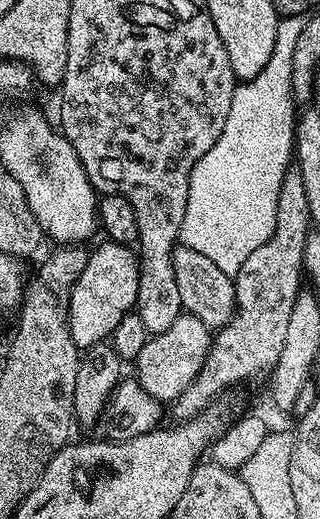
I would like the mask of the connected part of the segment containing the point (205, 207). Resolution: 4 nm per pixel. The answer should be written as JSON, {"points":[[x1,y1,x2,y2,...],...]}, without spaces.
{"points":[[277,51,274,54,270,54,270,60,266,62,266,66,263,67,260,74,249,80,237,83,234,90,234,98,230,102,230,114,226,118,226,126,222,126,222,134,218,138,218,142,214,142,214,146,210,146,210,150,206,150,206,154,202,154,202,158,196,163,191,176,188,177,190,190,188,191,188,201,186,202,186,214,180,227,180,240,186,246,190,246,190,250,198,250,198,254,206,254,206,258,210,258,210,262,214,262,214,266,218,266,218,270,222,270,227,276,235,277,236,272,242,266,242,262,246,262,246,258,250,258,250,254,254,254,254,250,258,250,258,246,262,246,270,238,270,234,274,234,280,184,284,181,284,173,289,171,288,156,290,160,290,155,294,150,294,112,292,116,292,104,294,105,294,97,292,95,292,57,288,54,283,56]]}

